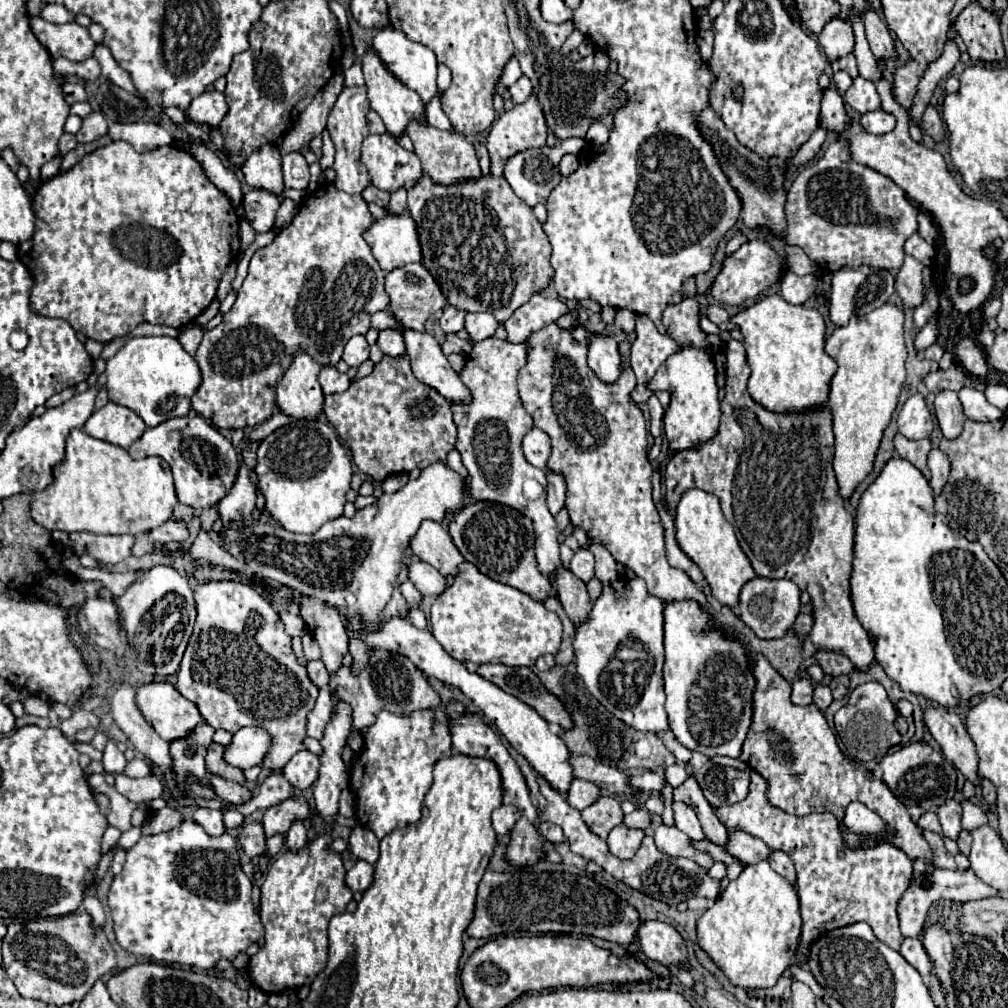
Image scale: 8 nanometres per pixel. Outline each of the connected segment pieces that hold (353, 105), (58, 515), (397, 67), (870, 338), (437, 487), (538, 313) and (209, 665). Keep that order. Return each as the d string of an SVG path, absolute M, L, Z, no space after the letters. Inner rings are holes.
M352 86L352 88L344 88L342 94L338 96L332 112L330 112L330 118L328 118L328 132L330 132L330 138L334 142L334 148L336 148L336 160L334 160L334 172L336 172L336 178L334 178L334 186L342 192L348 192L348 194L356 194L356 192L362 192L364 188L368 188L372 182L370 182L370 174L368 172L360 172L360 146L362 146L362 140L368 136L368 126L366 126L366 114L370 110L370 104L368 104L368 94L366 94L366 88L360 88L360 86Z
M72 430L66 440L66 454L60 464L54 466L54 482L32 494L32 518L46 530L88 530L96 534L142 534L162 526L170 520L178 498L174 492L172 472L166 460L152 456L144 460L132 460L130 454L114 444L88 436L84 430Z
M386 26L384 30L380 30L380 32L374 36L372 48L374 48L374 52L380 56L382 64L384 64L404 86L408 86L410 90L414 90L414 92L422 98L424 104L430 102L430 98L438 94L438 88L436 88L436 56L434 56L434 52L432 52L430 48L408 40L402 32L396 32L392 26Z
M886 302L880 308L864 314L864 316L852 316L848 326L836 328L832 332L832 336L826 340L826 352L838 364L838 370L830 382L828 402L830 402L832 416L834 416L834 436L836 436L834 472L836 472L838 484L840 484L840 494L846 500L854 492L856 484L862 482L870 474L882 432L888 426L888 422L892 420L894 408L898 404L902 382L906 378L906 370L904 370L906 346L904 346L902 324L904 324L904 308Z
M434 462L424 468L416 480L408 480L408 484L398 492L382 494L376 504L356 510L352 518L340 516L326 522L316 534L294 534L282 526L258 520L236 520L222 528L220 538L226 552L244 562L254 574L336 606L348 622L348 652L352 656L350 668L352 674L358 676L362 668L368 666L374 648L350 628L350 620L358 616L364 632L376 632L380 628L382 610L394 592L394 582L400 574L412 536L424 520L442 522L448 510L460 512L464 508L468 488L466 480L446 462ZM338 536L340 548L336 542Z
M538 292L532 294L532 298L522 304L506 322L504 328L508 332L508 340L512 344L524 342L532 332L544 328L544 324L556 322L558 316L568 312L566 304L560 300L548 300L542 298Z
M236 580L206 582L196 586L194 600L198 616L178 668L176 690L194 702L216 730L238 732L244 726L268 730L272 748L262 766L282 770L304 748L306 714L316 702L318 688L296 662L278 612L256 588Z

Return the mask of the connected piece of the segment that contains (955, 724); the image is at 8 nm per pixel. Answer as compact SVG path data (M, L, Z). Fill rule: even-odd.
M924 706L924 724L940 744L944 756L974 784L980 782L976 776L976 750L968 732L964 732L962 718L944 706Z

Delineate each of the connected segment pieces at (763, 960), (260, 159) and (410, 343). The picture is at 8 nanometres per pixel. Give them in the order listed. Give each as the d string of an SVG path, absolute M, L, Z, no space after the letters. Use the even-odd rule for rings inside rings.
M766 860L746 866L742 874L736 880L732 880L724 892L720 892L714 906L698 918L700 948L720 966L720 970L730 978L734 986L750 990L772 988L778 982L782 972L794 962L796 950L800 946L800 934L802 934L802 920L800 920L800 902L796 888L792 882L774 872Z
M262 146L254 150L242 166L244 178L252 188L264 188L270 192L280 192L284 188L280 170L280 150L278 146Z
M404 332L406 354L412 362L414 376L426 386L442 394L450 404L470 404L470 390L462 384L460 376L450 368L446 356L440 350L440 344L428 332Z

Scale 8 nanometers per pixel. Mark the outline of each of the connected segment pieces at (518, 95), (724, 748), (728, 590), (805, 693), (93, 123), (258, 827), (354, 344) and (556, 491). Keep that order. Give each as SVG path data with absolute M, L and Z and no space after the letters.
M522 76L516 84L512 84L510 88L508 88L508 92L510 92L510 96L512 96L512 102L524 102L528 96L530 96L530 92L532 92L532 84L530 84L530 80L526 78L526 76Z
M692 600L668 602L664 604L664 682L666 682L666 712L670 720L670 730L676 740L692 752L700 752L708 758L730 756L738 758L746 732L752 718L752 688L754 676L748 668L746 646L740 636L728 638L720 630L710 628L710 614L700 610Z
M686 490L676 504L676 516L674 516L674 530L680 550L696 562L696 566L702 570L704 578L710 584L712 596L724 604L724 606L736 606L738 594L742 586L752 580L756 574L750 566L750 560L742 552L734 528L728 524L720 510L720 502L716 496L704 492L704 490Z
M798 678L792 682L792 702L798 706L808 706L812 704L812 692L814 692L814 684L808 678Z
M92 112L82 120L82 128L76 134L76 140L86 144L86 142L94 142L100 136L104 136L108 132L108 120L102 112Z
M258 822L244 824L244 826L240 828L240 832L238 832L238 842L240 842L244 854L250 856L250 858L264 854L266 836L264 836L262 824L258 824Z
M354 336L348 340L342 360L354 368L358 368L362 362L368 360L368 342L364 340L364 336Z
M548 470L546 472L546 502L552 514L556 514L562 506L564 506L564 498L566 498L566 480L560 472Z

